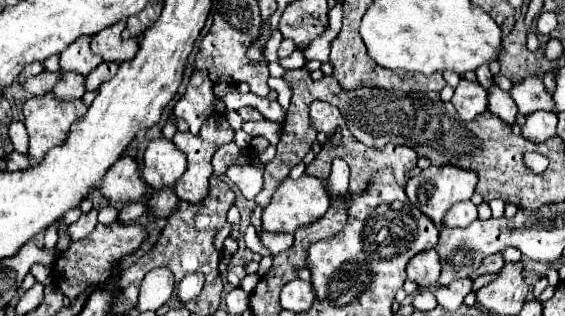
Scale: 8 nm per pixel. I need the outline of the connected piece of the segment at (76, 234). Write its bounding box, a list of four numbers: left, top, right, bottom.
[68,210,98,240]

